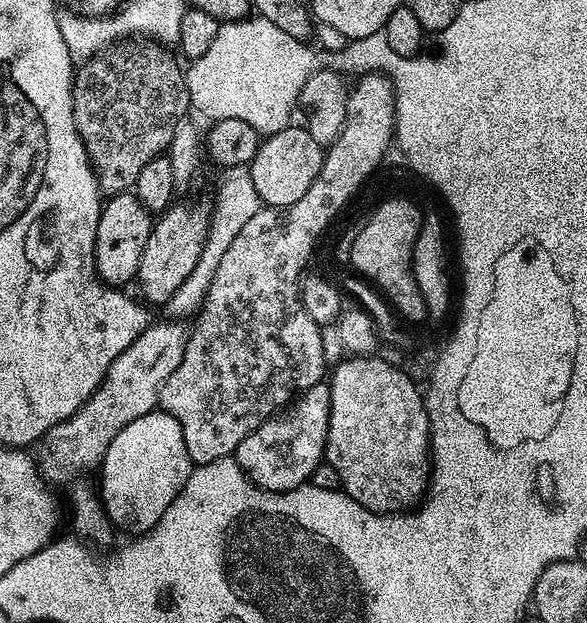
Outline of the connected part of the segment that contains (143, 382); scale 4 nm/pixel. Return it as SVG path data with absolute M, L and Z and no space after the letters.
M165 320L165 323L156 322L146 326L142 334L127 349L119 352L119 356L115 356L111 368L107 368L107 376L101 381L96 392L83 404L83 408L75 411L68 421L61 421L59 424L53 425L41 439L39 469L42 478L48 485L63 484L63 486L67 486L80 479L77 477L83 472L98 469L106 456L107 448L111 446L111 441L115 440L115 436L127 424L139 420L139 416L147 416L158 409L163 384L167 380L167 376L171 376L171 372L175 372L175 368L179 368L179 360L183 358L187 330L186 327L181 327L184 325L177 320Z

